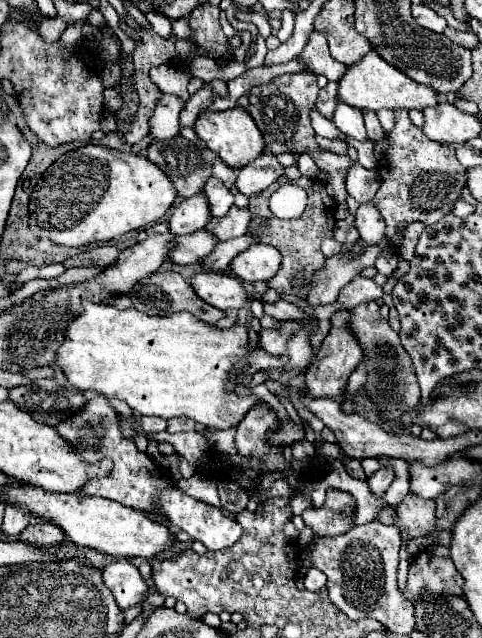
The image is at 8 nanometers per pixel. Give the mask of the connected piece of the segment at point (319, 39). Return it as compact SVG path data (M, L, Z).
M310 33L306 47L298 55L298 61L306 67L306 71L314 75L324 75L328 81L338 81L342 73L346 71L346 65L334 61L328 51L328 41L326 35L320 33Z

